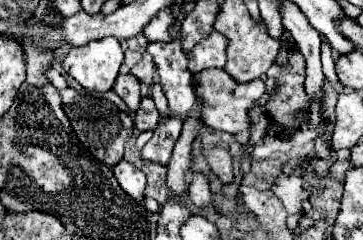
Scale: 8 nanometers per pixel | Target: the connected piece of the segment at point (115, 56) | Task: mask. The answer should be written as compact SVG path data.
M117 38L91 40L79 48L71 48L63 56L63 70L83 88L95 92L111 90L119 66L123 64L123 48Z

